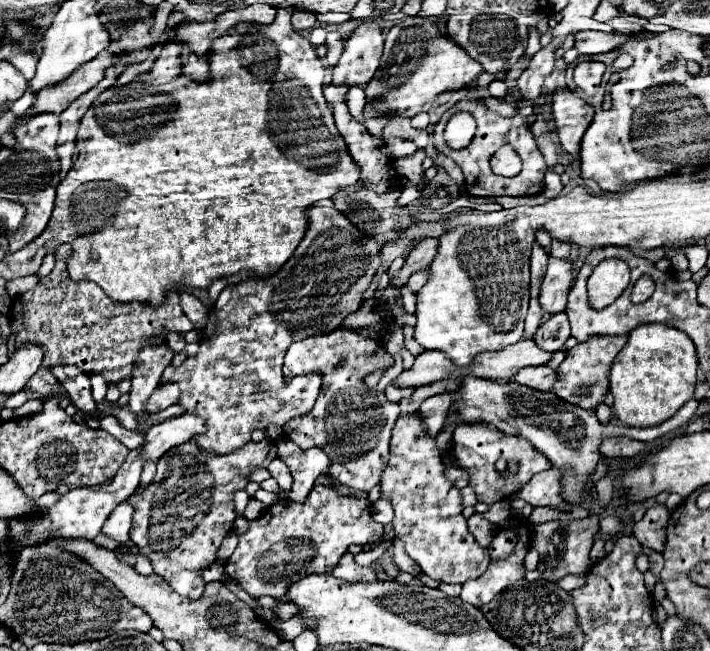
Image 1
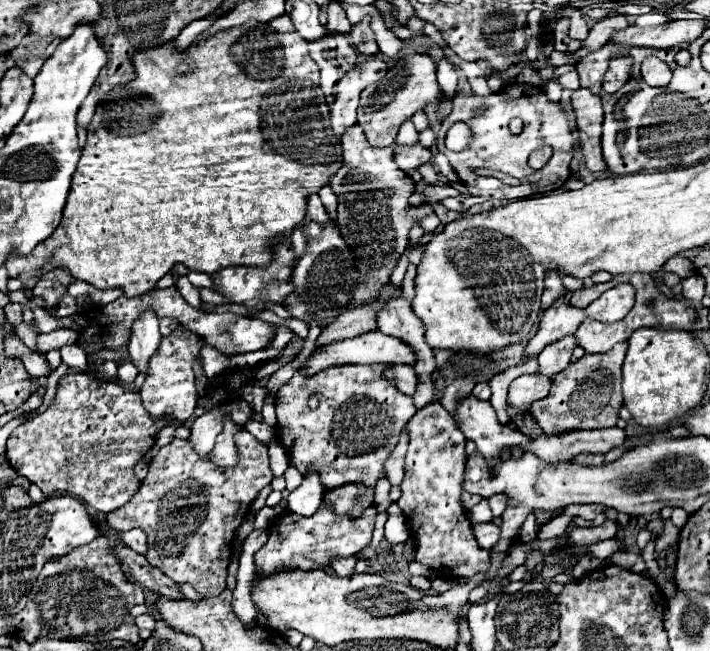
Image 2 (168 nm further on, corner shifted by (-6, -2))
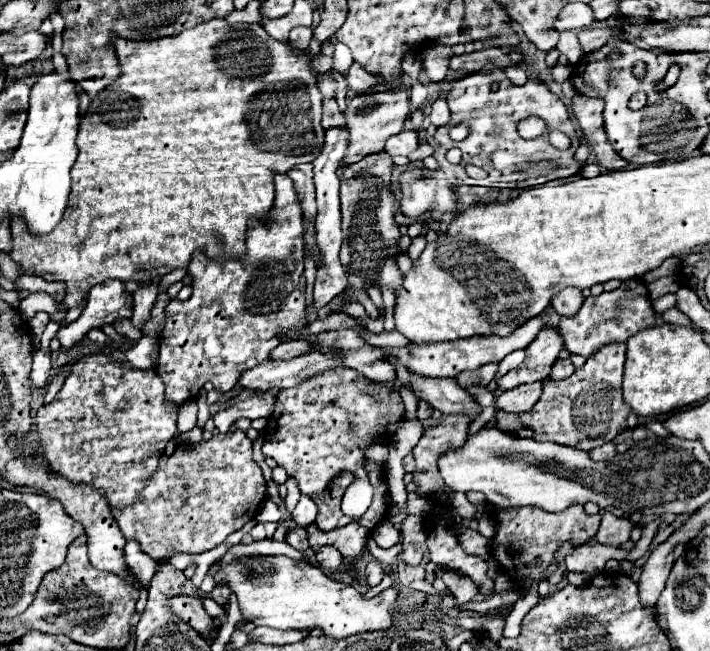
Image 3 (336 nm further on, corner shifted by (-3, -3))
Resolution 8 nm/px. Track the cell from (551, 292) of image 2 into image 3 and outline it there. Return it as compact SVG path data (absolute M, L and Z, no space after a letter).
M567 287L563 289L559 295L555 295L555 299L551 299L551 305L553 309L559 313L559 315L575 315L579 311L583 303L583 295L577 287Z

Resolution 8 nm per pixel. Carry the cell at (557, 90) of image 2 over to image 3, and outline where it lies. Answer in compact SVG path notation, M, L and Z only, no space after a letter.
M557 64L552 69L553 80L556 83L563 83L566 79L569 79L572 72L573 71L569 64Z

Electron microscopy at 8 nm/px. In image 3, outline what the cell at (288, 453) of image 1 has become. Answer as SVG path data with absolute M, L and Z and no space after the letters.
M301 495L301 499L299 499L297 507L293 509L291 517L293 517L295 525L299 525L299 527L311 525L315 521L315 517L317 517L317 505L315 505L315 501L311 497Z

